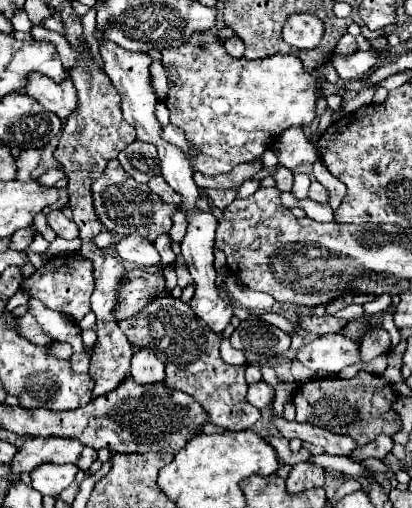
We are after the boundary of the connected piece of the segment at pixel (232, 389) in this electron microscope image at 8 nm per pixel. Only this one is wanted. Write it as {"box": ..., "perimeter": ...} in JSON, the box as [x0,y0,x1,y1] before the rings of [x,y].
{"box":[120,296,260,430],"perimeter":[[[172,296],[154,298],[138,314],[120,320],[120,328],[132,346],[154,346],[158,350],[158,356],[166,362],[164,384],[196,398],[208,412],[208,422],[228,430],[250,430],[260,418],[260,410],[246,400],[246,366],[232,366],[222,360],[222,334],[214,334],[182,300]]]}

